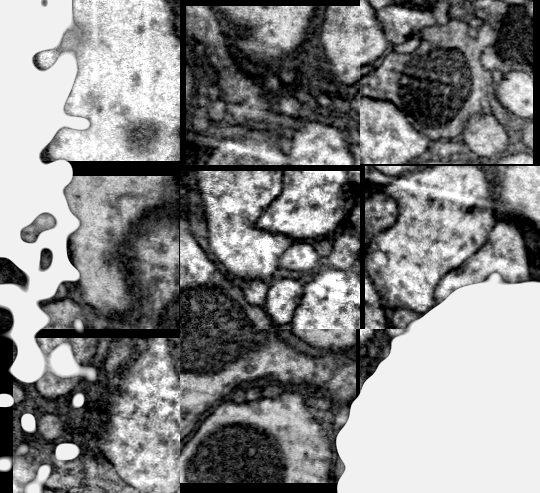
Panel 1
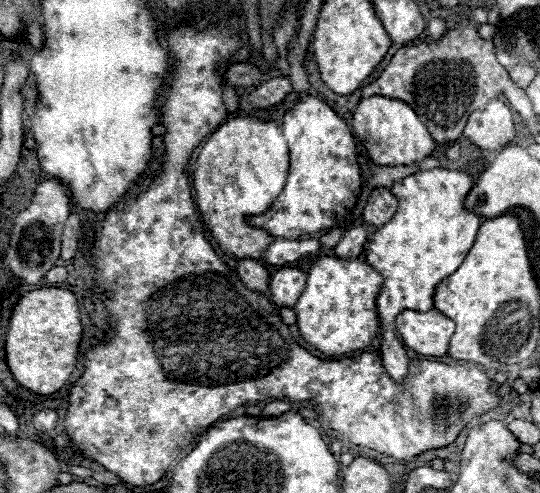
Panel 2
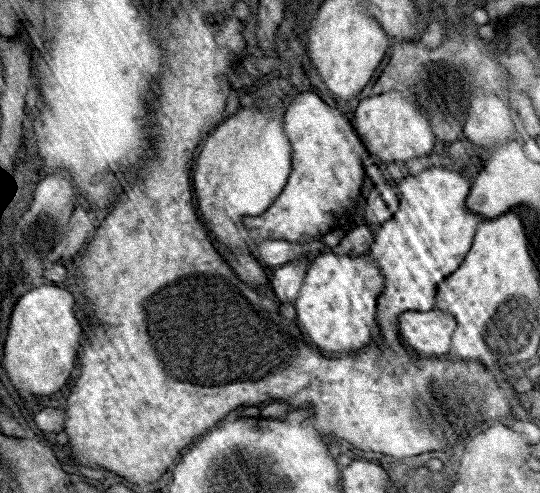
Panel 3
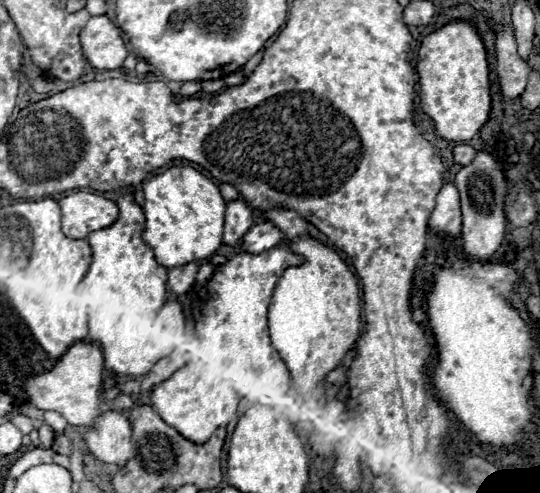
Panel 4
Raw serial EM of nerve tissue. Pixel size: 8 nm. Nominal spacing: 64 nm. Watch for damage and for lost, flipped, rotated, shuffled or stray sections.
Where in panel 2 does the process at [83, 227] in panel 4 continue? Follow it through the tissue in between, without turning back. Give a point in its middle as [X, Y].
[430, 333]

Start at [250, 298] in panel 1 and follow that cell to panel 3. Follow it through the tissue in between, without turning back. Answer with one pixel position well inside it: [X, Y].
[251, 272]

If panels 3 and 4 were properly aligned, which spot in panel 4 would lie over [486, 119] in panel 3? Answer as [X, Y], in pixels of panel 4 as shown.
[109, 436]

